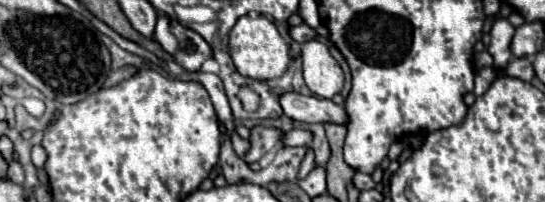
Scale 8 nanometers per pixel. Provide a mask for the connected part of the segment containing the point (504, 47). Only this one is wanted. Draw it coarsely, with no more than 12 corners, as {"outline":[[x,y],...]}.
{"outline":[[497,18],[487,52],[493,68],[505,68],[513,56],[515,28]]}

